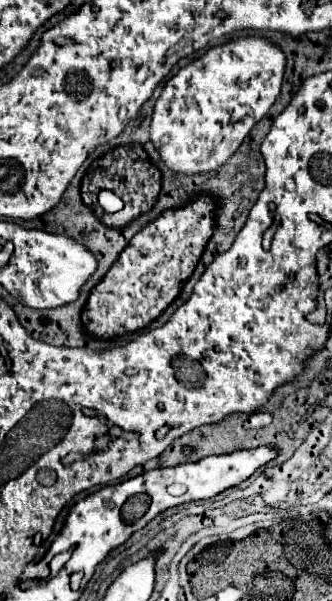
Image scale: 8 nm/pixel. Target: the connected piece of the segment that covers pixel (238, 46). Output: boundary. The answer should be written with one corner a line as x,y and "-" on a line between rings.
244,36
214,46
186,64
166,82
152,114
150,136
164,164
182,174
218,170
276,102
284,70
284,52
258,36

